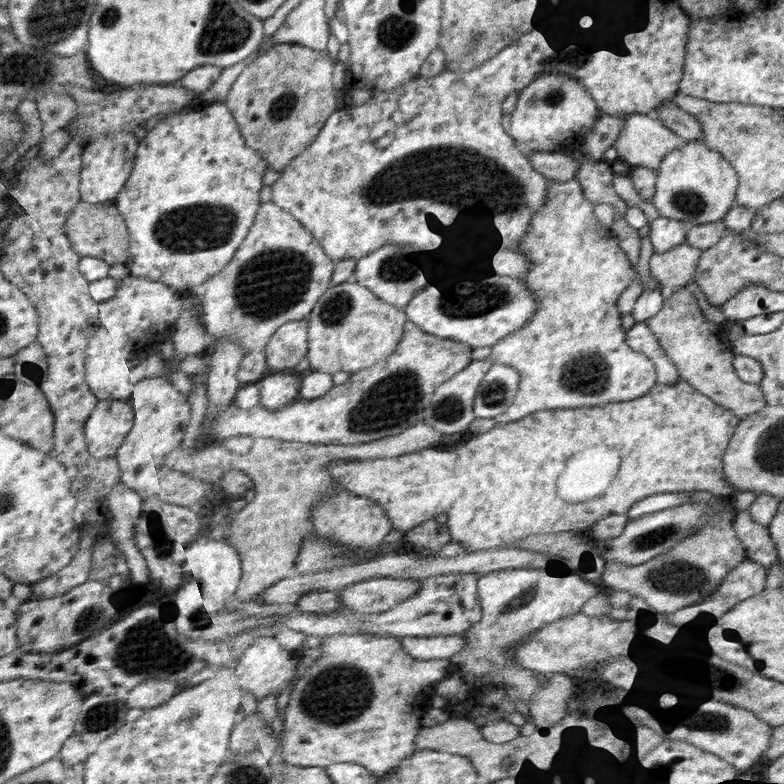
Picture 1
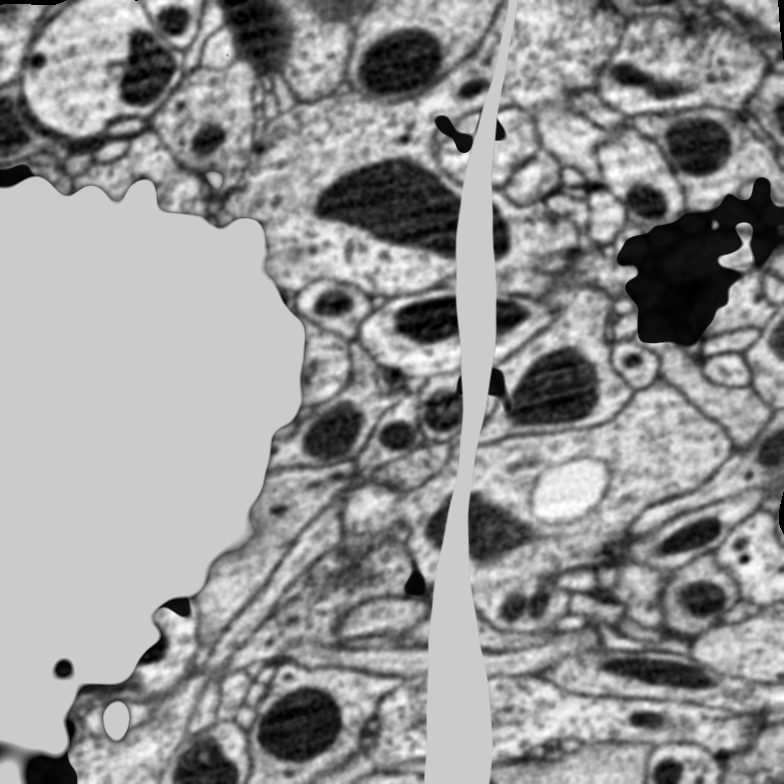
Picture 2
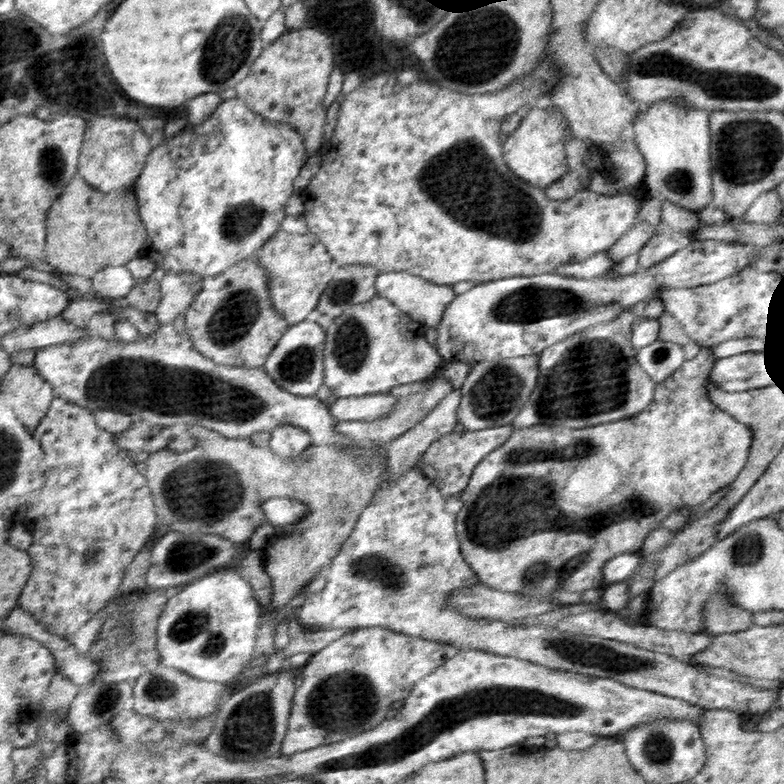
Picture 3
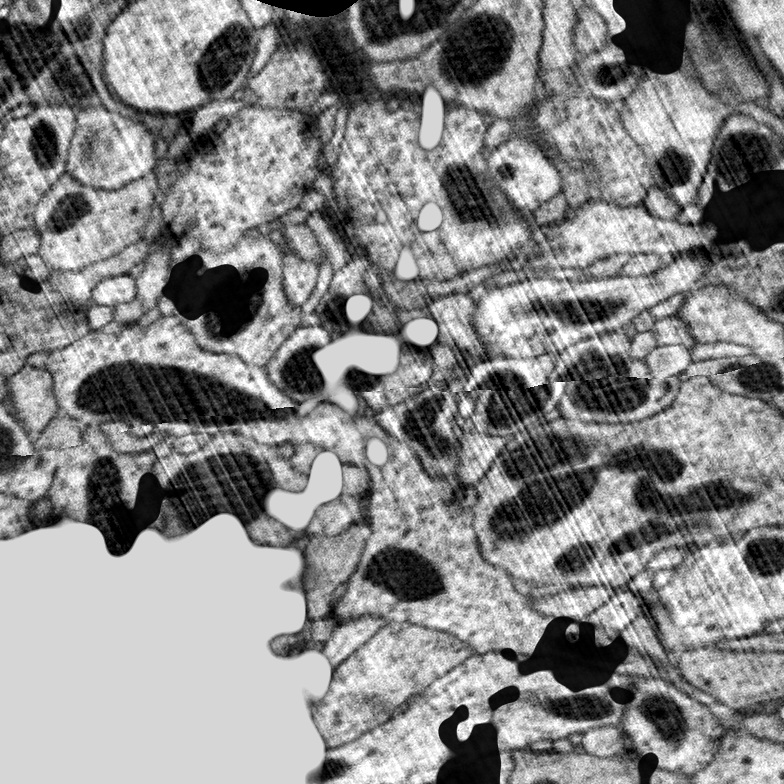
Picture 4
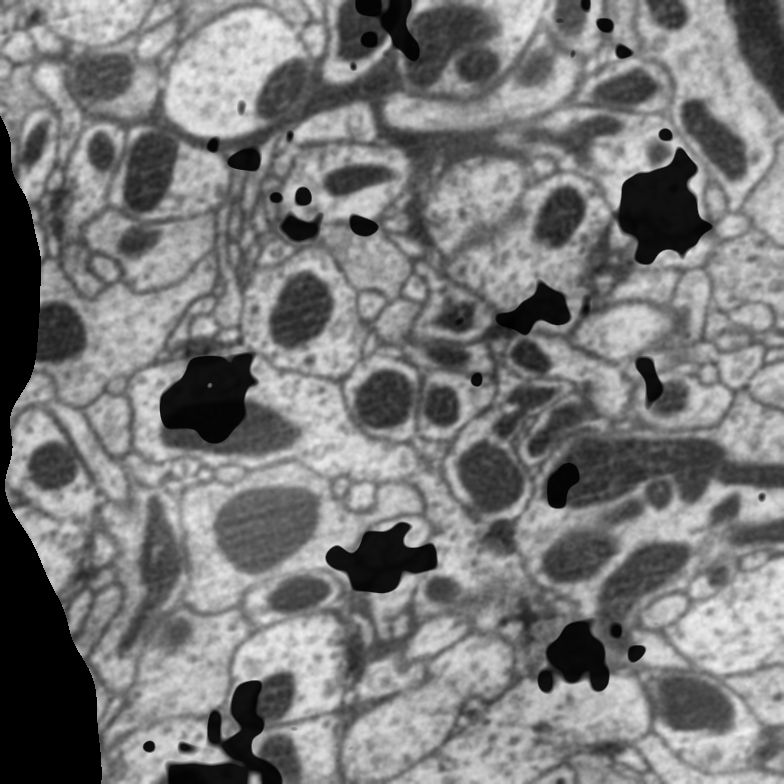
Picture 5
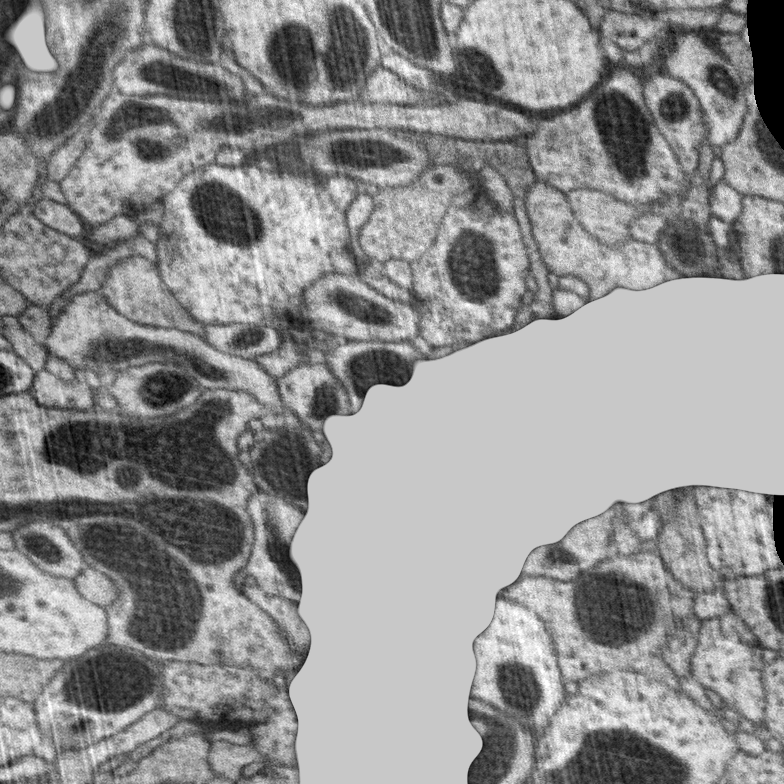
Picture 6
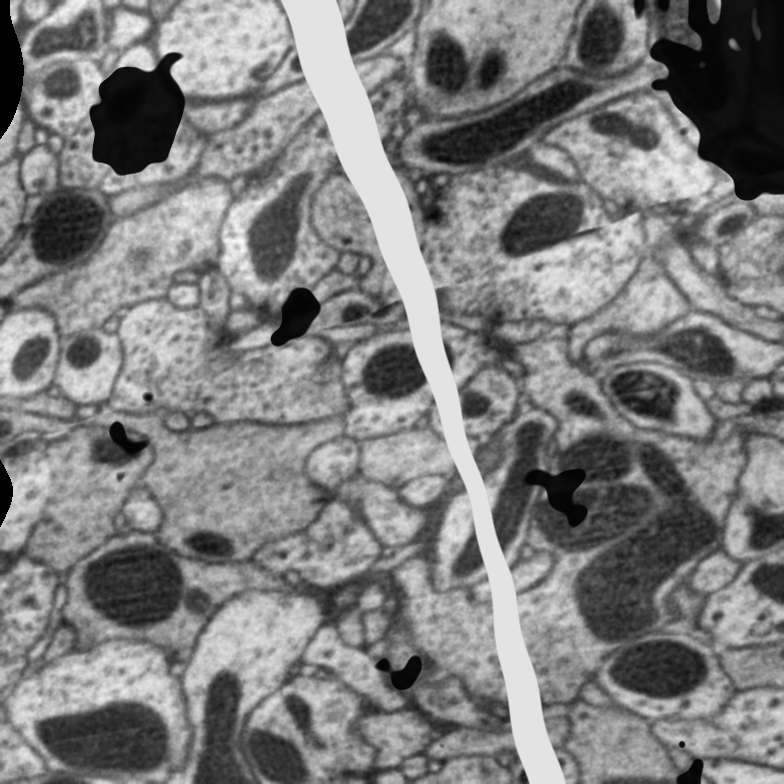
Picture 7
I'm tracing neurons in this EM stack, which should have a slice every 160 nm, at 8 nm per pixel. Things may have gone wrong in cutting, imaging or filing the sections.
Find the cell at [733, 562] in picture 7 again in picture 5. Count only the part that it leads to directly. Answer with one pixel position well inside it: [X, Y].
[667, 610]

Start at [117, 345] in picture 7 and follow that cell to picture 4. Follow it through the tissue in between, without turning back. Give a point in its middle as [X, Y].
[32, 391]

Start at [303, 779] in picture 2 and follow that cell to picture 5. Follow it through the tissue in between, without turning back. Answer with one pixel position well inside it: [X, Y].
[385, 742]

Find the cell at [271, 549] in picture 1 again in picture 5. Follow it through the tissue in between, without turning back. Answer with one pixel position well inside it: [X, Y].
[284, 520]

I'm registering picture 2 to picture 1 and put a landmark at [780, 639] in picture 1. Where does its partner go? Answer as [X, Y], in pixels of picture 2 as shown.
[777, 644]

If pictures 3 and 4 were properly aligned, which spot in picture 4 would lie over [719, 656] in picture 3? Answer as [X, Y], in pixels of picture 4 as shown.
[737, 658]

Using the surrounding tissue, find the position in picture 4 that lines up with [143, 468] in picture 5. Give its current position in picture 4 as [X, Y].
[75, 436]

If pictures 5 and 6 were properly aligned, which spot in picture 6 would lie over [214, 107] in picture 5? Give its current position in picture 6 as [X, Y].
[553, 78]

